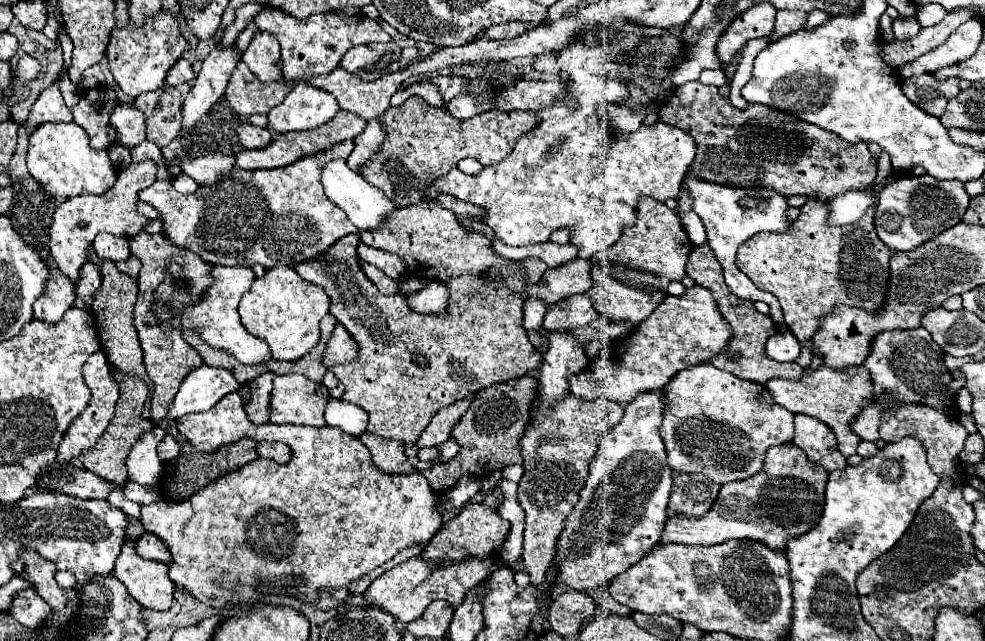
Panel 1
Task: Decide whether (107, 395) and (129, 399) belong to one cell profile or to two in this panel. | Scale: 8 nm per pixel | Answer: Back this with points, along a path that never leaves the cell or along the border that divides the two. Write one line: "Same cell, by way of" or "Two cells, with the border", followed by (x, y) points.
Two cells, with the border (79, 458), (98, 442), (100, 436), (104, 434), (114, 417), (120, 389), (116, 379), (112, 376), (111, 369)

